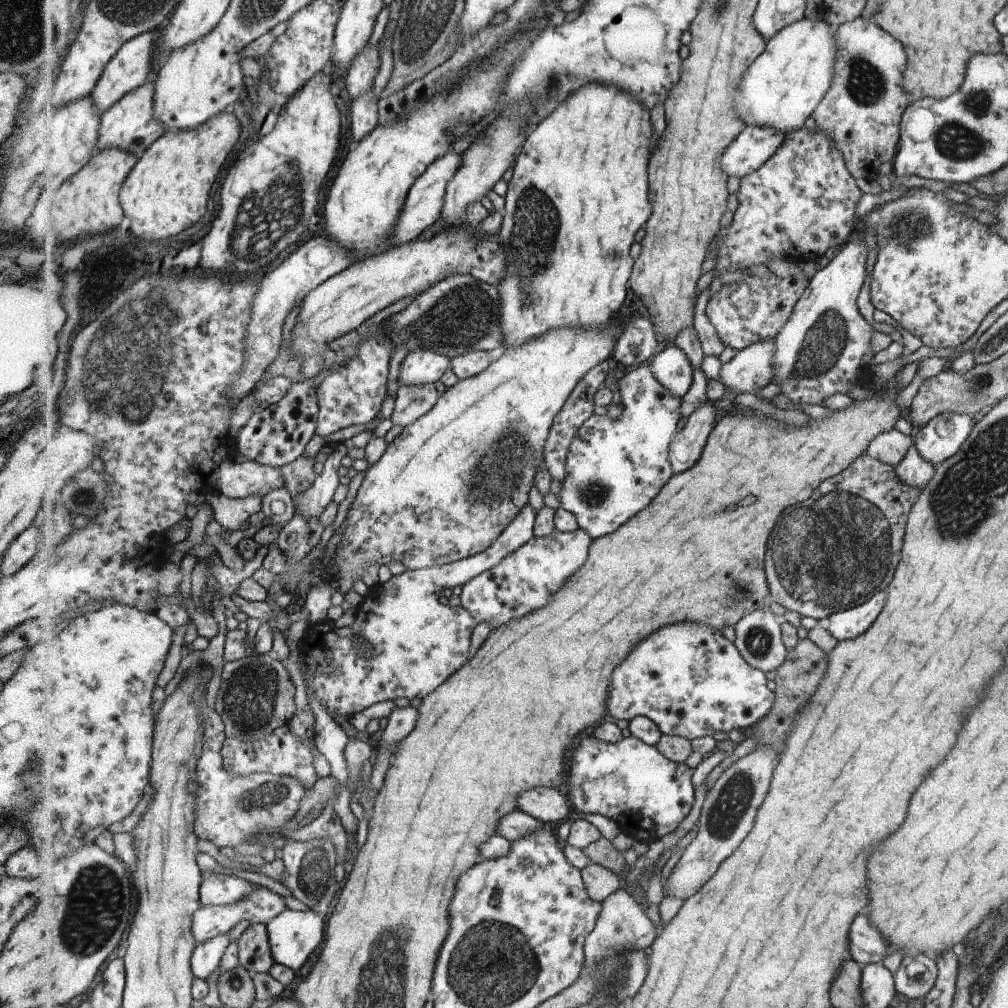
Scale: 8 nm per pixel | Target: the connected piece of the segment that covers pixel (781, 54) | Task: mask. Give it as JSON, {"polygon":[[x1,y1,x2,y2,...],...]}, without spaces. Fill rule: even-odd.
{"polygon":[[806,17,803,21,787,26,782,33,768,41,765,52,747,68,747,73,743,74,743,81,735,94,735,110,743,120,743,124,775,128,779,132,785,132,786,135,793,134,795,130,801,130,805,126,805,120,813,116,831,89,838,55,835,29,827,22,815,22]]}

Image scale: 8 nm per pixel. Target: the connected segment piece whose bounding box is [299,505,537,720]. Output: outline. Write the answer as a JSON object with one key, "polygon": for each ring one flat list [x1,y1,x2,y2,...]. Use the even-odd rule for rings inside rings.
{"polygon":[[527,505,503,532,502,537,495,542,494,546,476,556,446,566,417,570,406,569,388,582,379,582,373,585,369,588,365,600,357,608,356,621,349,627,335,628,333,620,310,625,302,641,299,660,307,666,311,680,313,680,311,688,317,692,317,698,321,698,321,702,328,712,335,712,335,718,347,720,348,717,363,712,365,708,373,706,377,702,392,701,397,698,423,700,455,674,471,656,471,638,478,623,470,611,463,606,443,606,439,600,443,590,454,586,463,586,479,577,483,572,493,570,505,558,509,558,515,550,521,549,527,542,530,542,531,538,534,538,535,516,537,516,537,510,533,506],[357,638,362,639,361,643,355,644],[365,647,369,647,371,650,367,648,364,658,359,656,359,650,364,651]]}

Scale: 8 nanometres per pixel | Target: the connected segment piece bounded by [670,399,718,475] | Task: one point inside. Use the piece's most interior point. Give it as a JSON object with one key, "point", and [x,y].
{"point":[688,446]}

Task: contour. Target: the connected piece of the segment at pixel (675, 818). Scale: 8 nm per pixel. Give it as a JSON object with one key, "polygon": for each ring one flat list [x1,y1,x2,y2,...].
{"polygon":[[591,731,577,741,569,764,566,783,572,806,584,814,598,814,613,820,621,831,646,844,659,842,659,838,677,830,695,802,695,788,691,780,694,770,687,764,671,761,656,746,634,735,611,744,596,738]]}

